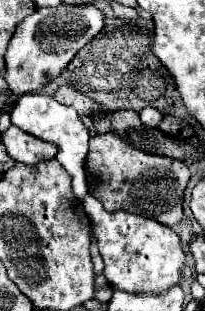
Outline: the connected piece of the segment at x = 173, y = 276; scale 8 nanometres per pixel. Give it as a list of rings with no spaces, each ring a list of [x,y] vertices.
[[[91,194],[83,198],[83,208],[91,218],[93,236],[105,262],[105,278],[111,288],[123,288],[127,292],[163,294],[167,292],[167,288],[179,286],[185,252],[181,246],[181,238],[177,232],[173,232],[173,228],[125,210],[107,212],[103,204]]]

